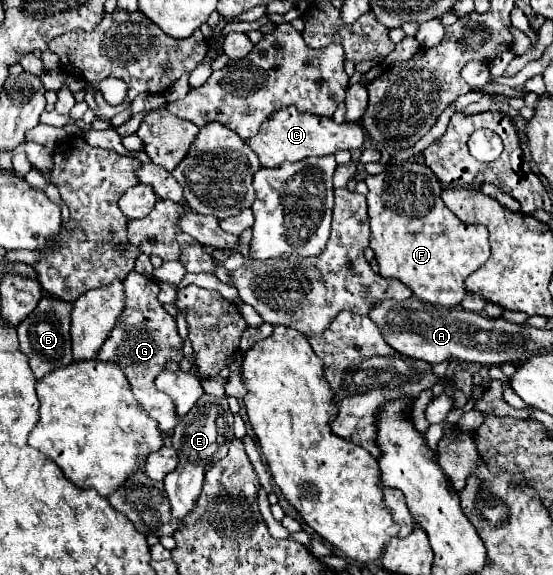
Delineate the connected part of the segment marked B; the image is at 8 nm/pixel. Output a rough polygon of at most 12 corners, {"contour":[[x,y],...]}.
{"contour":[[41,299],[19,327],[37,379],[73,361],[71,303]]}

